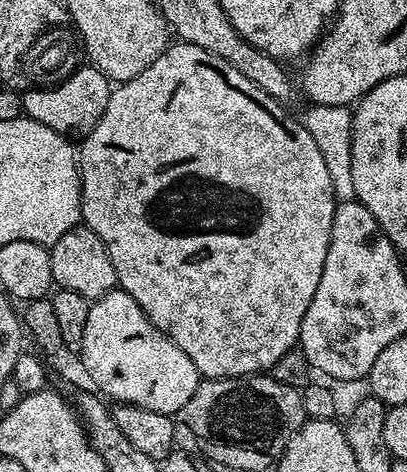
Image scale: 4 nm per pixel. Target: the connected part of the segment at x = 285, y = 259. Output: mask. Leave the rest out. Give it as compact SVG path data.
M177 41L166 47L162 55L155 57L155 61L151 61L151 65L147 65L147 69L143 69L143 73L139 73L139 77L131 77L131 81L116 84L110 90L107 109L103 113L103 117L97 122L95 129L91 129L91 133L84 136L82 143L85 144L79 147L81 218L84 226L91 228L95 237L99 237L99 241L103 241L103 245L107 245L111 265L115 265L117 287L127 292L131 297L135 297L139 309L143 309L147 318L169 340L175 345L179 345L179 349L183 349L183 353L187 353L187 357L191 357L198 376L205 379L239 379L242 375L268 372L279 357L298 346L301 338L301 326L303 325L303 313L307 313L307 305L311 305L311 297L315 297L315 289L319 289L319 277L323 277L323 261L327 261L327 245L331 241L331 221L339 200L333 194L331 176L327 173L327 164L323 161L323 153L319 153L319 145L315 145L311 133L307 133L304 122L298 116L296 119L293 115L296 114L290 113L283 105L279 105L279 101L275 101L270 95L263 93L263 89L259 89L259 85L255 85L255 81L243 77L243 73L239 73L239 69L235 69L235 65L231 65L223 57L215 57L215 53L207 53L207 49L199 49L199 45Z

